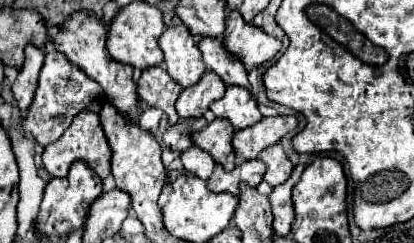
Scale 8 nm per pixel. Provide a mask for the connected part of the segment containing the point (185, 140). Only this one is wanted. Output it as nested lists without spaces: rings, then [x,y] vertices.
[[[191,118],[191,120],[179,120],[175,126],[169,126],[163,122],[161,126],[161,142],[163,146],[167,146],[169,150],[175,152],[183,152],[187,148],[193,146],[191,134],[199,132],[207,126],[205,118]]]

